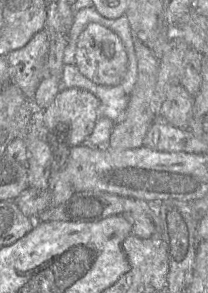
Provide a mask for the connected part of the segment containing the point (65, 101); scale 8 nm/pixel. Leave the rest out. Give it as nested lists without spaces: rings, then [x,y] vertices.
[[[61,88],[53,102],[44,109],[44,123],[49,132],[59,125],[67,127],[66,143],[82,145],[99,119],[99,99],[87,90]]]

